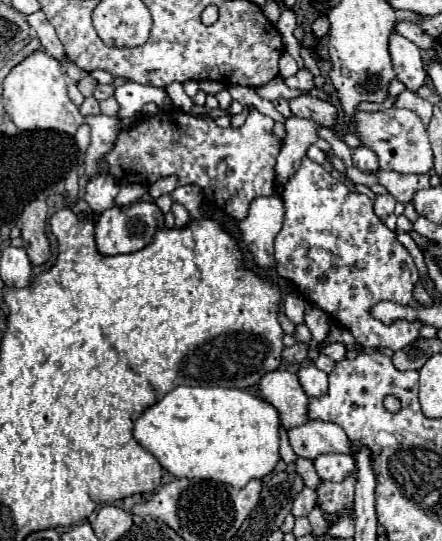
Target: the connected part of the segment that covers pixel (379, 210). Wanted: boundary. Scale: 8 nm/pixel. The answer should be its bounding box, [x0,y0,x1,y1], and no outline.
[374,194,396,220]

